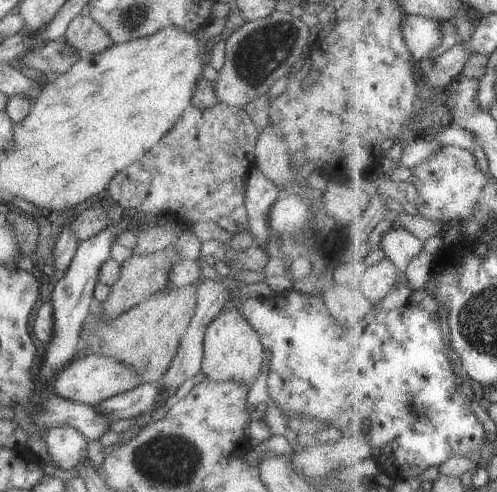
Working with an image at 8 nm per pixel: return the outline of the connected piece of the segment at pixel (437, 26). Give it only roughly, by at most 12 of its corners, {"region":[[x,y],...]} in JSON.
{"region":[[407,15],[404,34],[417,62],[431,59],[442,24]]}

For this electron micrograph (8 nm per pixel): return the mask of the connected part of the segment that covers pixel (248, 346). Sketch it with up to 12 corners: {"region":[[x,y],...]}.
{"region":[[223,309],[202,339],[201,371],[251,386],[260,339],[244,315]]}

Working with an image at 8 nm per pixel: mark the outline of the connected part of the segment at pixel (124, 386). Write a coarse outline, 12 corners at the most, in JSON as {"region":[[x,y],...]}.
{"region":[[81,352],[54,393],[97,407],[140,384],[132,367]]}

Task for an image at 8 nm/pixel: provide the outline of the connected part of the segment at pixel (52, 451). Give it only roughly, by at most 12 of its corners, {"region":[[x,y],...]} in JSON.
{"region":[[72,427],[51,428],[42,440],[59,474],[86,459],[88,441]]}

